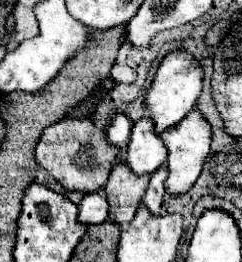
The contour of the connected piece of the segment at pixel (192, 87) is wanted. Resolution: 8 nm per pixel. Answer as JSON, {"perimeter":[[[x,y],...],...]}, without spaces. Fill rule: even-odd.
{"perimeter":[[[174,50],[166,54],[156,70],[156,76],[144,96],[144,106],[148,110],[148,116],[154,120],[154,132],[162,134],[166,128],[176,126],[182,118],[188,116],[188,112],[194,108],[196,98],[200,96],[202,88],[202,68],[198,60],[186,52]]]}

